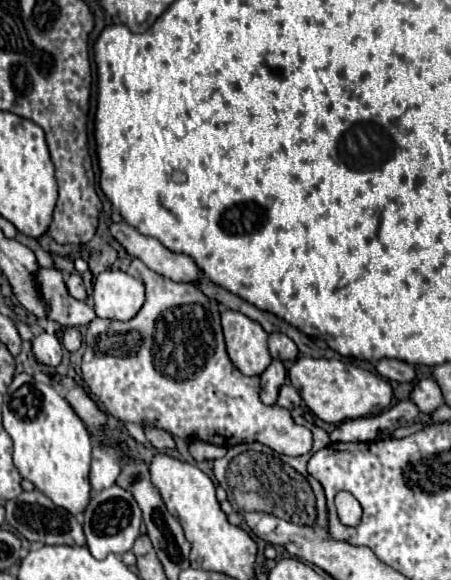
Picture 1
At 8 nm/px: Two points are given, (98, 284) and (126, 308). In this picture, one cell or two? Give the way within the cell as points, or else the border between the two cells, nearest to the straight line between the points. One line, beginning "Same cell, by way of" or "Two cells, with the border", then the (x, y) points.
Same cell, by way of (112, 299)

